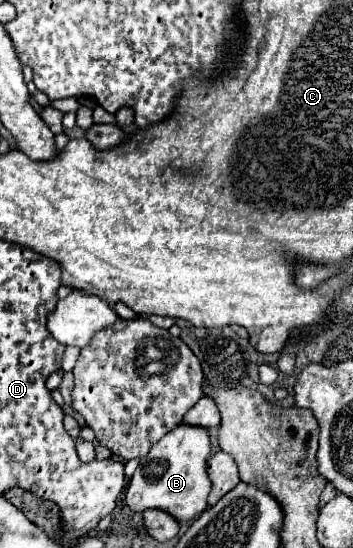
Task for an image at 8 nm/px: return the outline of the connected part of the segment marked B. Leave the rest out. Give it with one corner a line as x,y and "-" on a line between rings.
176,425
160,443
152,445
146,457
140,459
140,465
126,489
126,505
132,511
146,509
164,509
174,515
178,521
188,521
202,513
208,503
210,479
206,473
206,459
210,455
210,433
198,425

